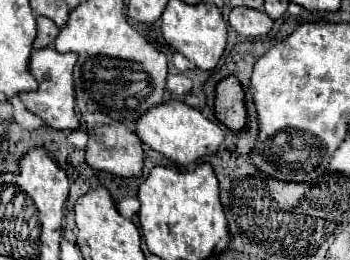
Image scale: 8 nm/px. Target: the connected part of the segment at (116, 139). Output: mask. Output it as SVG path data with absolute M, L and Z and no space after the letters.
M87 112L81 116L85 120L87 126L87 164L95 170L103 170L115 176L123 176L123 178L131 178L131 176L139 176L141 168L143 168L143 144L137 138L137 134L133 134L131 128L127 128L125 124L101 114L101 112Z

